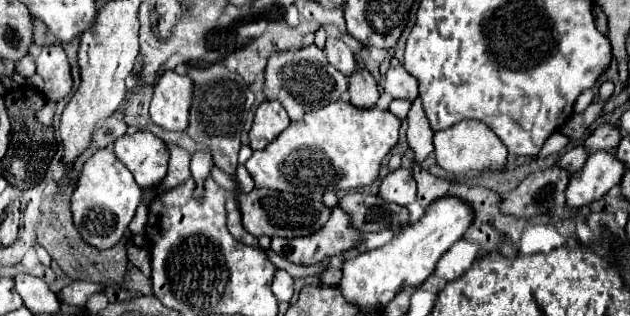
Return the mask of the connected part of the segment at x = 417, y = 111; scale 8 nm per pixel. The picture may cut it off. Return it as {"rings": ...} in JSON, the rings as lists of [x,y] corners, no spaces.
{"rings":[[[414,99],[412,101],[412,107],[408,111],[408,143],[410,147],[414,149],[416,153],[416,161],[422,165],[422,161],[434,151],[434,145],[432,145],[432,137],[434,137],[434,131],[426,119],[426,113],[422,109],[422,101],[420,99]]]}

